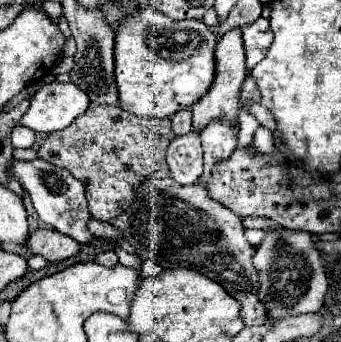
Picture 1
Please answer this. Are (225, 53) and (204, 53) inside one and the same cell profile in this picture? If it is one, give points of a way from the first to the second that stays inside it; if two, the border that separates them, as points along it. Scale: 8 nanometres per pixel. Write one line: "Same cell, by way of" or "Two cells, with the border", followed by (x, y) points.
Two cells, with the border (191, 108), (192, 105), (196, 104), (196, 101), (205, 96), (208, 89), (212, 86), (216, 70), (214, 49), (216, 48), (218, 37)

